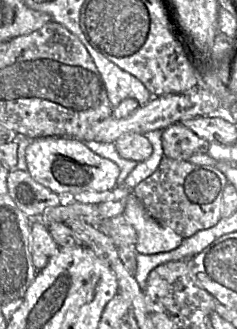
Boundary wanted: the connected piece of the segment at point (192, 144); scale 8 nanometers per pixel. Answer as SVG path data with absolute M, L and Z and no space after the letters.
M181 122L174 123L162 131L164 157L186 160L195 154L207 153L210 142L199 137Z

